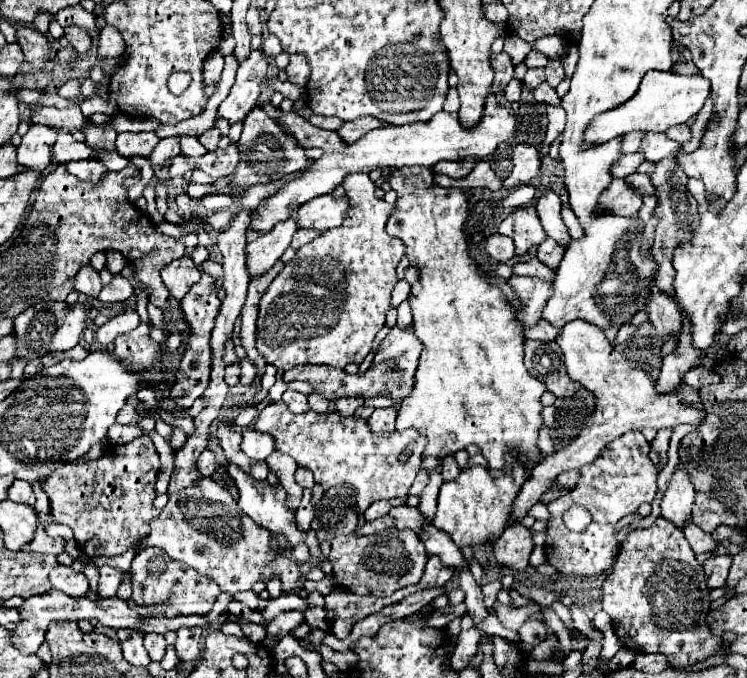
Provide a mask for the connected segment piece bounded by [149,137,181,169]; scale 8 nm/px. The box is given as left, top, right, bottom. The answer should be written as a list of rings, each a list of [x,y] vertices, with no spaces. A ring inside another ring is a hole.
[[[169,137],[169,139],[161,139],[157,143],[157,147],[153,149],[153,153],[149,155],[149,161],[153,165],[153,169],[161,167],[165,163],[165,159],[173,157],[173,155],[179,155],[181,149],[179,149],[179,139],[177,137]]]

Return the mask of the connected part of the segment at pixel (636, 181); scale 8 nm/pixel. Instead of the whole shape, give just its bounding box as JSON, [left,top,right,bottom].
[627,173,653,195]

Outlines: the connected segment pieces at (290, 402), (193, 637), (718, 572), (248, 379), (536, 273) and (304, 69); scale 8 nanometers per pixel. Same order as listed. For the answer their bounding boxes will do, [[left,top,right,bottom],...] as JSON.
[[283,391,309,413],[177,627,203,661],[703,557,731,587],[239,357,259,385],[511,257,555,279],[287,55,311,87]]

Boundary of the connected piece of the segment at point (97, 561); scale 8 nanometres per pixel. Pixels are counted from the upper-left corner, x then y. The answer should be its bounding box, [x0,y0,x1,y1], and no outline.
[92,549,135,571]

